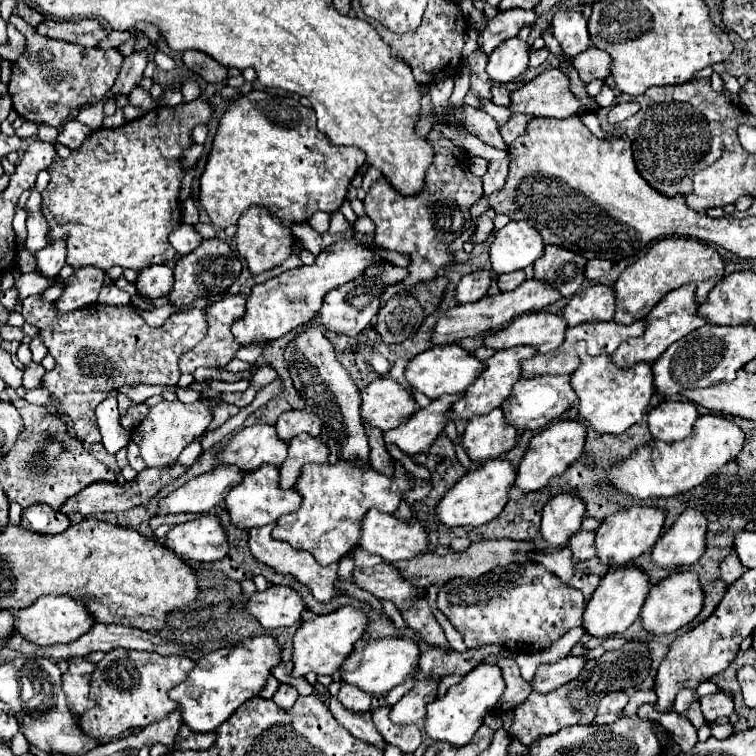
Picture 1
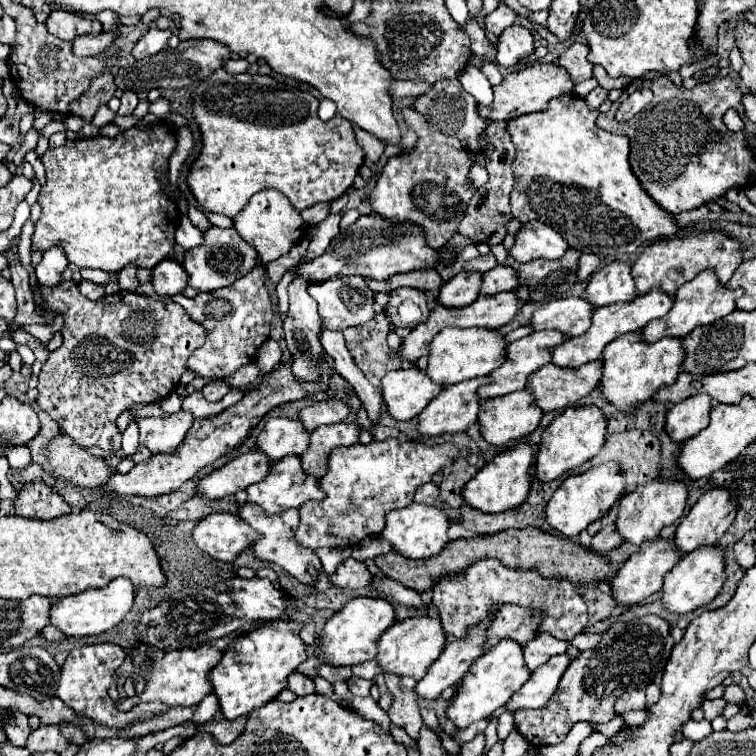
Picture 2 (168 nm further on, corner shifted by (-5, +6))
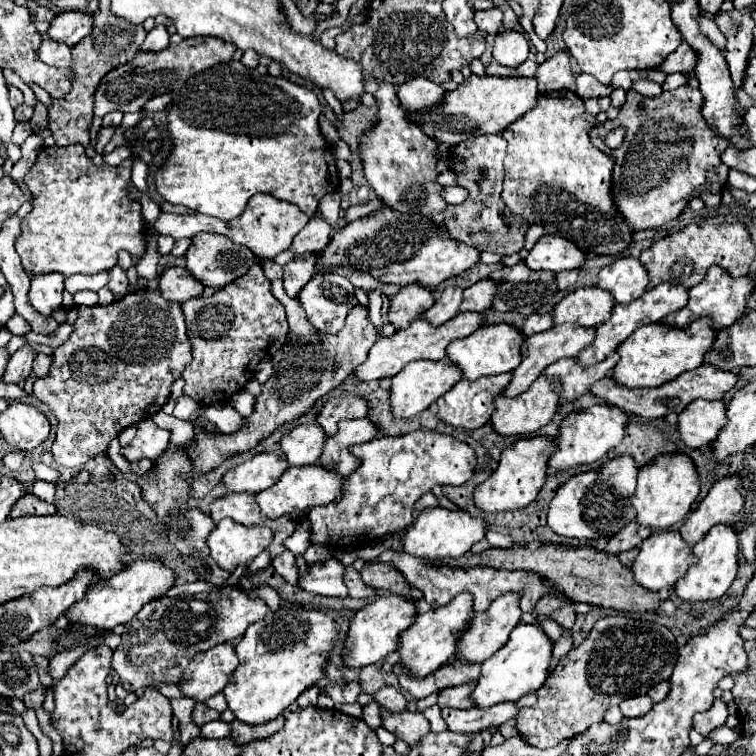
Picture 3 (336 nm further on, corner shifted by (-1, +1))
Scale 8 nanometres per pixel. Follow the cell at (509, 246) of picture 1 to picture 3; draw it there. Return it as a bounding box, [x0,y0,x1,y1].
[525,235,585,273]

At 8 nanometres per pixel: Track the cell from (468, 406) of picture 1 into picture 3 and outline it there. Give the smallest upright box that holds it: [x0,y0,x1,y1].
[501,327,593,397]

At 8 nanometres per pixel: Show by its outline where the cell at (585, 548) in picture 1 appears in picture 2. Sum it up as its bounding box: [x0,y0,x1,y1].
[591,526,625,554]

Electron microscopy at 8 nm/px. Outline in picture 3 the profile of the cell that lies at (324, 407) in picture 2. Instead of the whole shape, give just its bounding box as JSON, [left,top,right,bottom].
[317,397,367,435]

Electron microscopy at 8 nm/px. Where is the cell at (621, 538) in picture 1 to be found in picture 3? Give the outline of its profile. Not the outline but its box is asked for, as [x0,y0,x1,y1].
[629,453,699,529]

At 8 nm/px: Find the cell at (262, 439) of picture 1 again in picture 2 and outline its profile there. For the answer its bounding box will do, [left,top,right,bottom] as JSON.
[257,418,309,462]

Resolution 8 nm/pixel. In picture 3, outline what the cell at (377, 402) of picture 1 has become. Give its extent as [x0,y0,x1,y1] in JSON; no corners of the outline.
[391,361,461,419]

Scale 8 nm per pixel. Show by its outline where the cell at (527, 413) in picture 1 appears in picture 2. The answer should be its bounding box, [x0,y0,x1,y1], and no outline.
[527,358,601,412]

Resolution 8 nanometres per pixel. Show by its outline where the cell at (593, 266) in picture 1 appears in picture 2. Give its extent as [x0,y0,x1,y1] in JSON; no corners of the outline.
[577,254,601,282]

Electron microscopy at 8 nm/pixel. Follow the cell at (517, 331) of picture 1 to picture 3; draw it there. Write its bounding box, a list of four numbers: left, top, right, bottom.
[553,287,613,327]

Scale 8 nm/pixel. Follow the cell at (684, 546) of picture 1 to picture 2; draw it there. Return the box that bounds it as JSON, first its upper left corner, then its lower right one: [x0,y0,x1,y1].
[675,488,737,552]

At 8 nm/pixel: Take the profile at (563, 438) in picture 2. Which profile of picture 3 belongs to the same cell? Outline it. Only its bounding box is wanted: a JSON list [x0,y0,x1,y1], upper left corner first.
[549,405,627,471]

